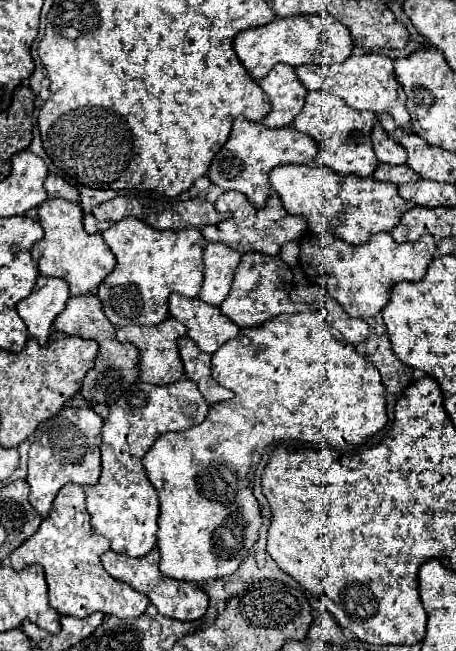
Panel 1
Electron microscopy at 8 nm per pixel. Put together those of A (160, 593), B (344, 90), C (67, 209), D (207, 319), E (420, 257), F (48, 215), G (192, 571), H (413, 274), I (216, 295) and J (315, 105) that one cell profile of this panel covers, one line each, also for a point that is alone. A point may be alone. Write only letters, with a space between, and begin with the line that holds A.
A
B
C F
D
E H
G
I
J

